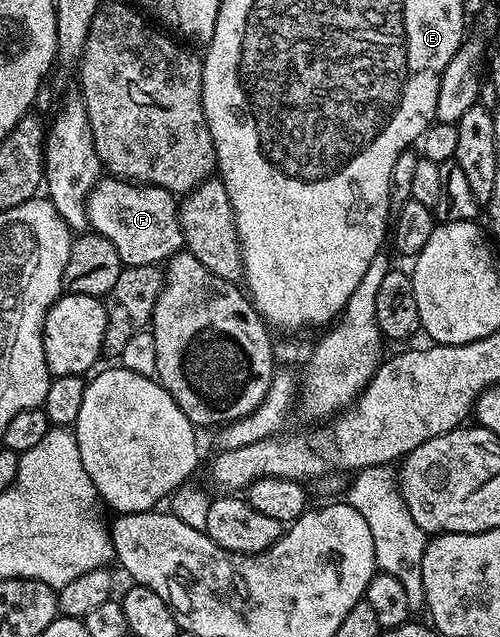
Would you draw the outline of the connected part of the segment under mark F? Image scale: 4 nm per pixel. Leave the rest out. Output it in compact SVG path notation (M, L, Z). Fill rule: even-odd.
M106 175L97 181L87 198L89 228L107 238L119 253L122 265L160 265L182 251L185 239L177 209L179 200L174 193L154 184L135 184Z

